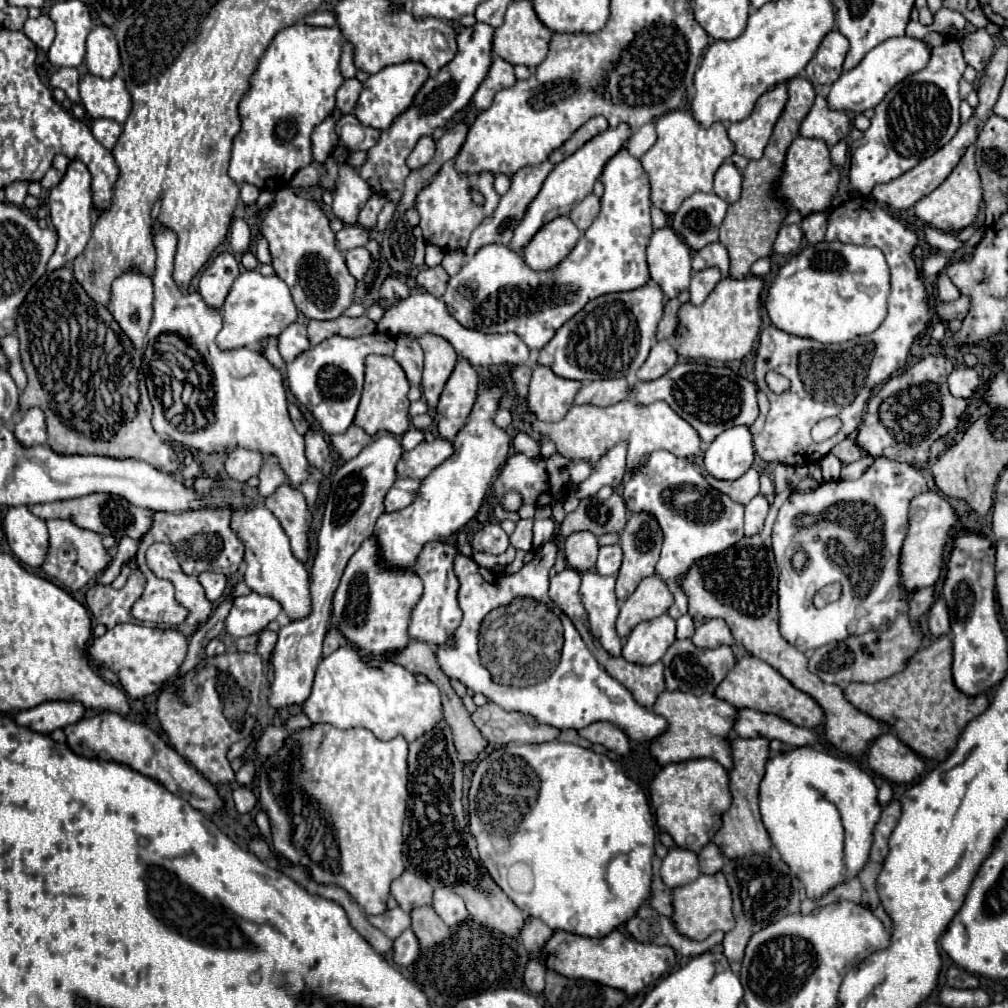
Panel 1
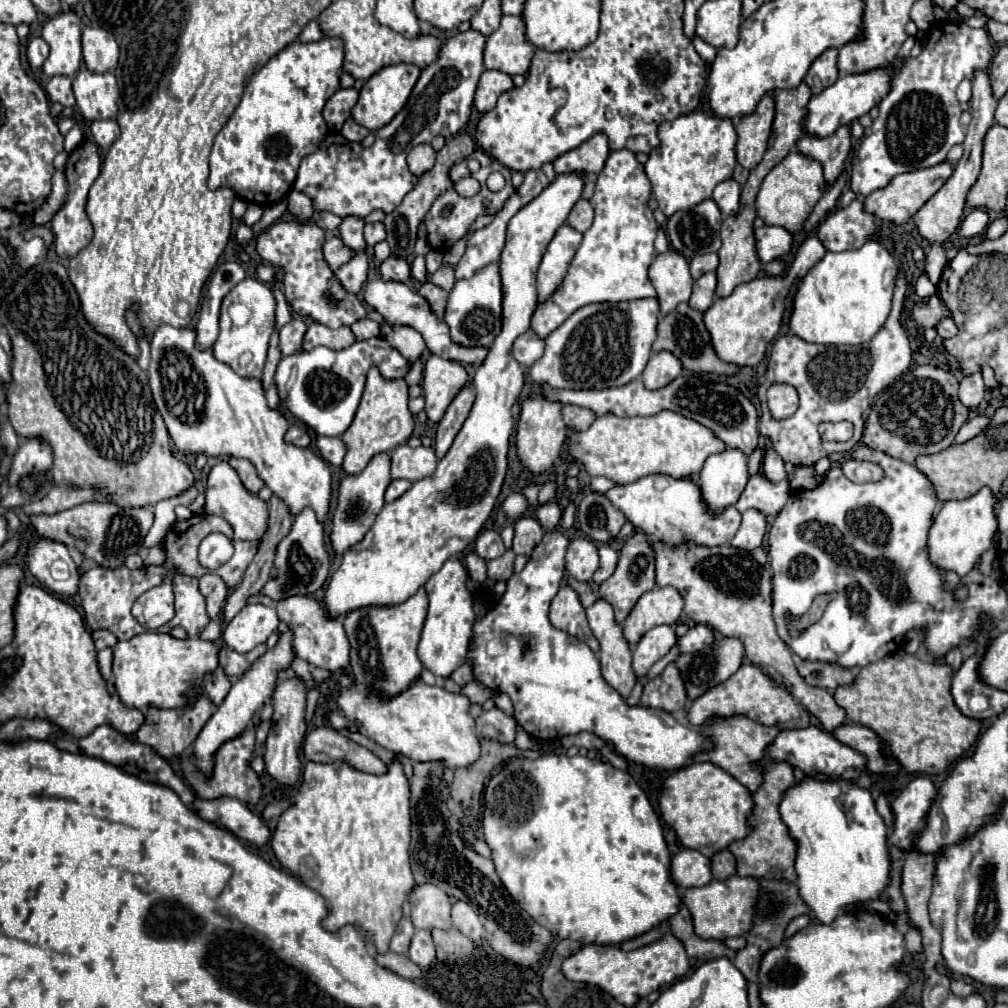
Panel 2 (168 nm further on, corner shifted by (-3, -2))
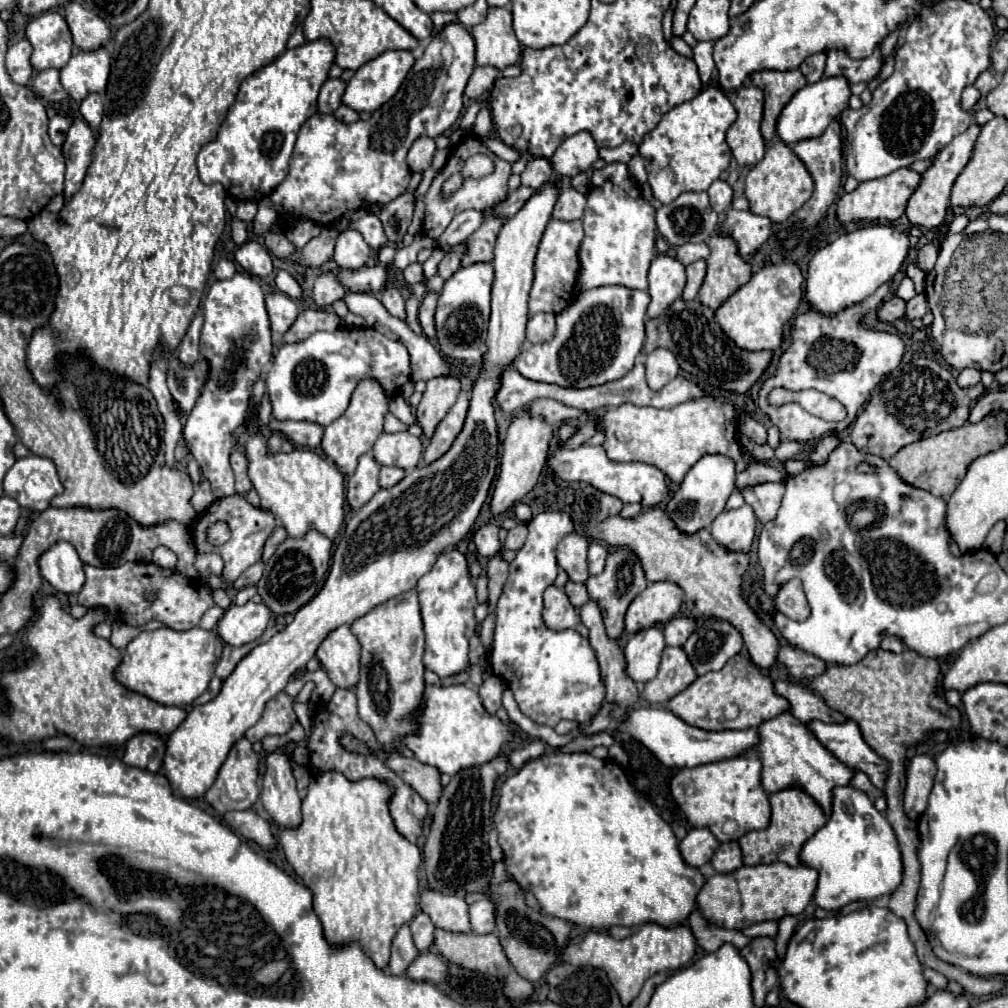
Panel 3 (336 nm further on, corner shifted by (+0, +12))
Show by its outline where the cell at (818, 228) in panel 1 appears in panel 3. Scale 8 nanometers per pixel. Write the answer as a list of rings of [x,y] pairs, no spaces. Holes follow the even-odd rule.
[[[790,261],[762,267],[758,273],[752,275],[748,283],[744,283],[714,311],[716,323],[736,345],[740,345],[740,349],[776,349],[782,343],[784,329],[794,319],[794,313],[802,299],[802,279],[804,277],[798,265]]]

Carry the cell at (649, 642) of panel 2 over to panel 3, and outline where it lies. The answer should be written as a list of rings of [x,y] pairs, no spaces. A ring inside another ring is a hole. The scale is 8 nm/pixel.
[[[648,627],[634,633],[624,647],[628,677],[640,685],[654,679],[664,647],[664,635],[658,627]]]

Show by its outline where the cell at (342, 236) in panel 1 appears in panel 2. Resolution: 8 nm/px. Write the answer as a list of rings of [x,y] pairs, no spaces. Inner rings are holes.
[[[333,237],[333,239],[325,241],[325,245],[323,245],[323,257],[325,257],[327,265],[333,271],[337,271],[343,263],[347,263],[351,259],[351,251],[347,251],[347,247],[343,245],[341,239]]]

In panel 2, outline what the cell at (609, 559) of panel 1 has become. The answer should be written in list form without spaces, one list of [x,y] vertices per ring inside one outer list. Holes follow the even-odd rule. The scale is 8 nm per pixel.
[[[601,545],[599,547],[599,569],[593,575],[593,581],[597,585],[601,585],[603,581],[607,581],[613,575],[613,571],[617,567],[617,557],[619,557],[617,551],[611,549],[609,545]]]

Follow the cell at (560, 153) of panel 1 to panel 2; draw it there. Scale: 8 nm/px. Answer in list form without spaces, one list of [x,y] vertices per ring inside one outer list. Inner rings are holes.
[[[599,133],[599,135],[593,135],[587,143],[579,145],[577,149],[571,149],[559,159],[555,159],[553,167],[557,175],[561,173],[583,173],[583,175],[599,173],[603,169],[607,155],[609,155],[607,135]]]

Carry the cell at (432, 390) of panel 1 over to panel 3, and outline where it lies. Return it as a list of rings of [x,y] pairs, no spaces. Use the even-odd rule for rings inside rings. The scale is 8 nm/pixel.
[[[434,377],[432,381],[426,381],[424,397],[416,409],[418,425],[424,429],[426,437],[432,437],[436,425],[444,419],[448,409],[454,405],[460,391],[460,377]]]

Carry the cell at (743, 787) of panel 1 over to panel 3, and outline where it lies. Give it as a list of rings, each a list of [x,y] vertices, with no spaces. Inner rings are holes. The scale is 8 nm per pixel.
[[[788,787],[770,795],[770,823],[766,829],[748,831],[738,839],[742,849],[744,865],[758,865],[758,863],[774,863],[782,861],[790,867],[800,865],[800,849],[802,845],[826,823],[826,813],[822,807],[800,787]]]

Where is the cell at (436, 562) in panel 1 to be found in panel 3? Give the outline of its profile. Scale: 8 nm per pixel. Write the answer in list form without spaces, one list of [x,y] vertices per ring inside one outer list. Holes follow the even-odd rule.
[[[458,549],[442,553],[434,563],[434,567],[418,581],[416,589],[420,597],[420,611],[426,633],[424,665],[438,677],[450,677],[466,669],[468,639],[476,629],[474,609],[478,605],[478,599],[476,599],[476,589],[470,581],[466,557]]]

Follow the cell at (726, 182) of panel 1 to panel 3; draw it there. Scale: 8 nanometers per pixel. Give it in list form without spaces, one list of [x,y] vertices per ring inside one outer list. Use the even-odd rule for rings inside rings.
[[[716,179],[716,181],[710,185],[708,195],[710,195],[710,205],[712,205],[712,209],[714,209],[718,215],[722,215],[726,209],[730,209],[730,205],[732,205],[732,187],[730,187],[726,181]]]

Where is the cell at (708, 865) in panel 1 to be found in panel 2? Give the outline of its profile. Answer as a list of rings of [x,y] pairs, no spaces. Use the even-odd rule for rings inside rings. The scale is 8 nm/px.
[[[719,851],[713,859],[711,859],[711,871],[713,871],[713,877],[717,881],[725,881],[729,877],[733,877],[737,873],[735,869],[735,857],[731,851]]]

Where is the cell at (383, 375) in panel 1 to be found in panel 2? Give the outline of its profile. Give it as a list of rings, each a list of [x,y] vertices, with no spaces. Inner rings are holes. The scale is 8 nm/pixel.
[[[371,369],[367,373],[367,385],[359,403],[359,409],[355,413],[355,419],[351,427],[341,435],[341,441],[347,447],[347,453],[343,457],[343,471],[347,475],[357,475],[363,471],[363,467],[379,453],[389,453],[397,445],[405,443],[411,437],[413,431],[413,415],[407,409],[407,385],[405,379],[393,379],[387,381],[381,377],[379,369]]]

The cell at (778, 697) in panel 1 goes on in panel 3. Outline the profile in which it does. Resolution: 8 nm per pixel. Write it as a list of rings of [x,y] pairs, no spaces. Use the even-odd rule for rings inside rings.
[[[738,653],[720,671],[712,671],[702,677],[696,677],[692,685],[688,685],[682,693],[678,693],[674,699],[668,701],[668,709],[694,727],[700,727],[706,731],[722,731],[722,729],[756,727],[766,719],[772,719],[784,711],[790,711],[790,705],[784,697],[780,697],[774,691],[772,679],[762,675],[760,669],[748,657]],[[726,705],[738,707],[738,715],[734,719],[724,717]]]

